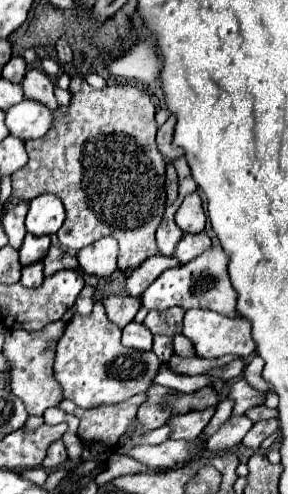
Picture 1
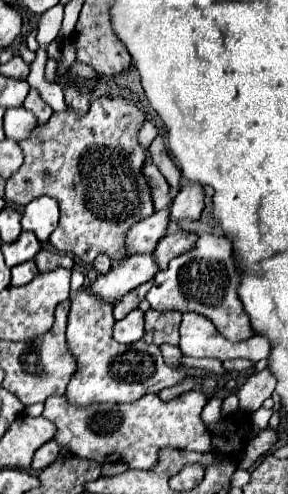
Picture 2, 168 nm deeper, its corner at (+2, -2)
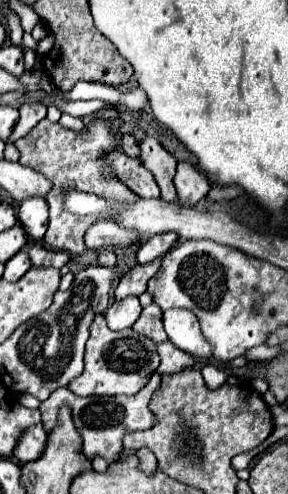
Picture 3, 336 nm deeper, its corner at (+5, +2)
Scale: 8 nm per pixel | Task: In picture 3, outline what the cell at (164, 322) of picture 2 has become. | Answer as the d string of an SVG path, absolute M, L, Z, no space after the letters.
M151 303L149 307L143 309L141 317L133 325L133 331L139 333L139 335L145 335L149 339L153 339L155 343L167 341L167 333L163 329L163 311L155 303Z

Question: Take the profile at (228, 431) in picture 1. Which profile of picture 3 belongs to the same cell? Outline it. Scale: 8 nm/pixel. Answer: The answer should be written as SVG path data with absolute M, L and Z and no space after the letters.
M205 365L205 367L201 369L201 373L203 373L205 385L207 385L209 389L221 387L221 385L227 381L227 377L229 377L229 373L227 373L225 369L217 367L217 365Z

